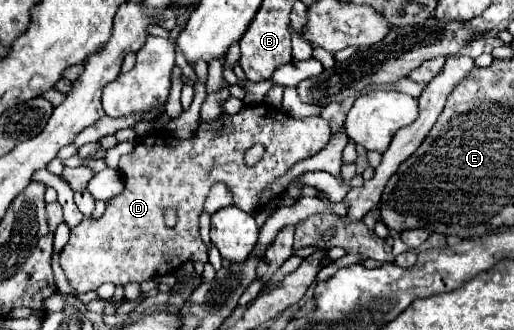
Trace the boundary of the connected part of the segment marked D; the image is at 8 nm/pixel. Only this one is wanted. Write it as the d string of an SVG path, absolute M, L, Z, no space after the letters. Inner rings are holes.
M266 103L258 105L246 105L242 107L236 115L226 115L222 113L214 121L200 123L196 133L190 139L176 139L166 131L160 133L150 133L142 137L136 143L136 149L130 155L124 155L120 159L118 169L124 175L124 191L116 197L112 197L106 205L106 213L100 219L86 219L80 225L72 227L70 239L66 247L60 253L60 265L64 269L64 275L72 287L74 293L88 293L96 291L102 283L114 283L118 285L128 285L132 281L142 283L148 279L158 279L162 275L172 275L182 267L184 261L208 261L208 249L204 243L198 243L198 217L202 213L204 199L210 191L210 187L218 181L226 183L228 189L232 191L234 205L246 213L256 213L264 201L262 195L268 191L270 183L276 179L284 177L298 161L308 159L316 155L320 149L328 145L332 137L332 129L326 119L322 117L304 117L304 119L294 119L286 115L282 109L276 109ZM256 141L266 145L266 153L260 159L258 167L248 167L242 159L244 151L252 147ZM166 209L174 209L176 213L176 225L166 227L164 215Z

